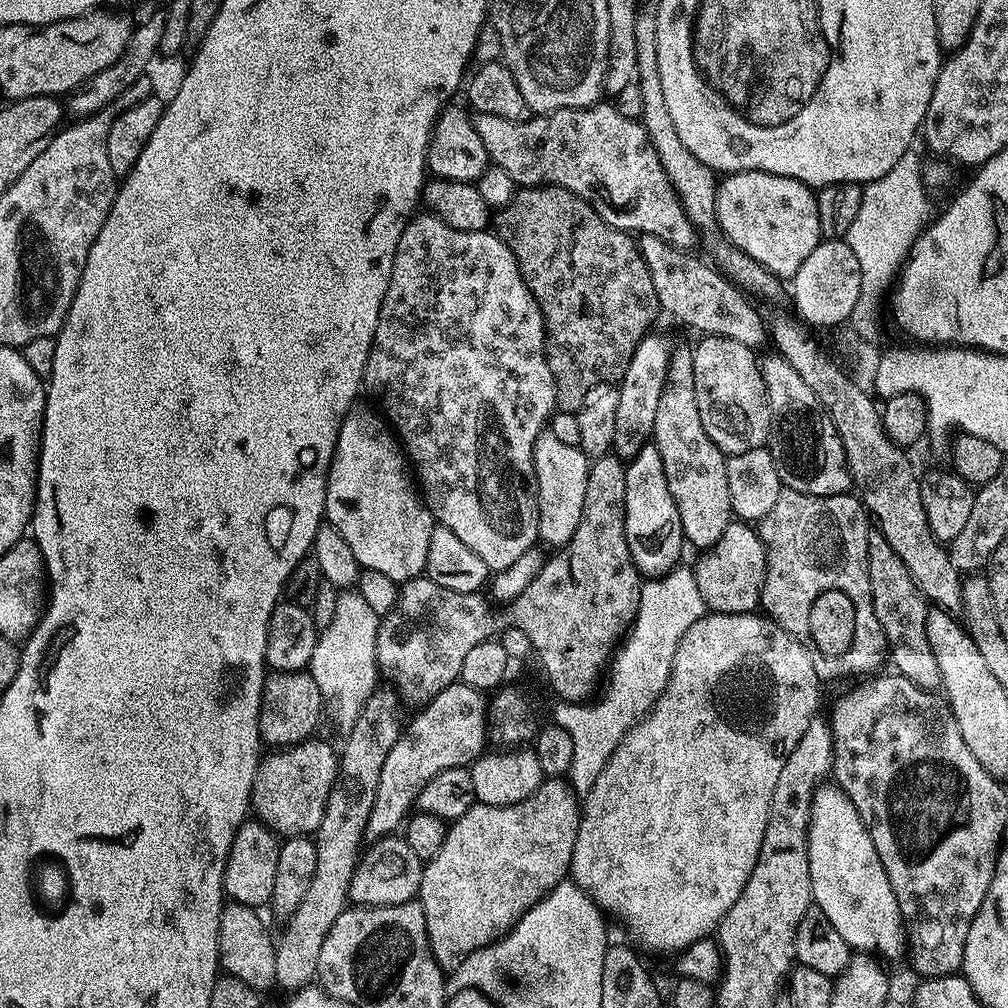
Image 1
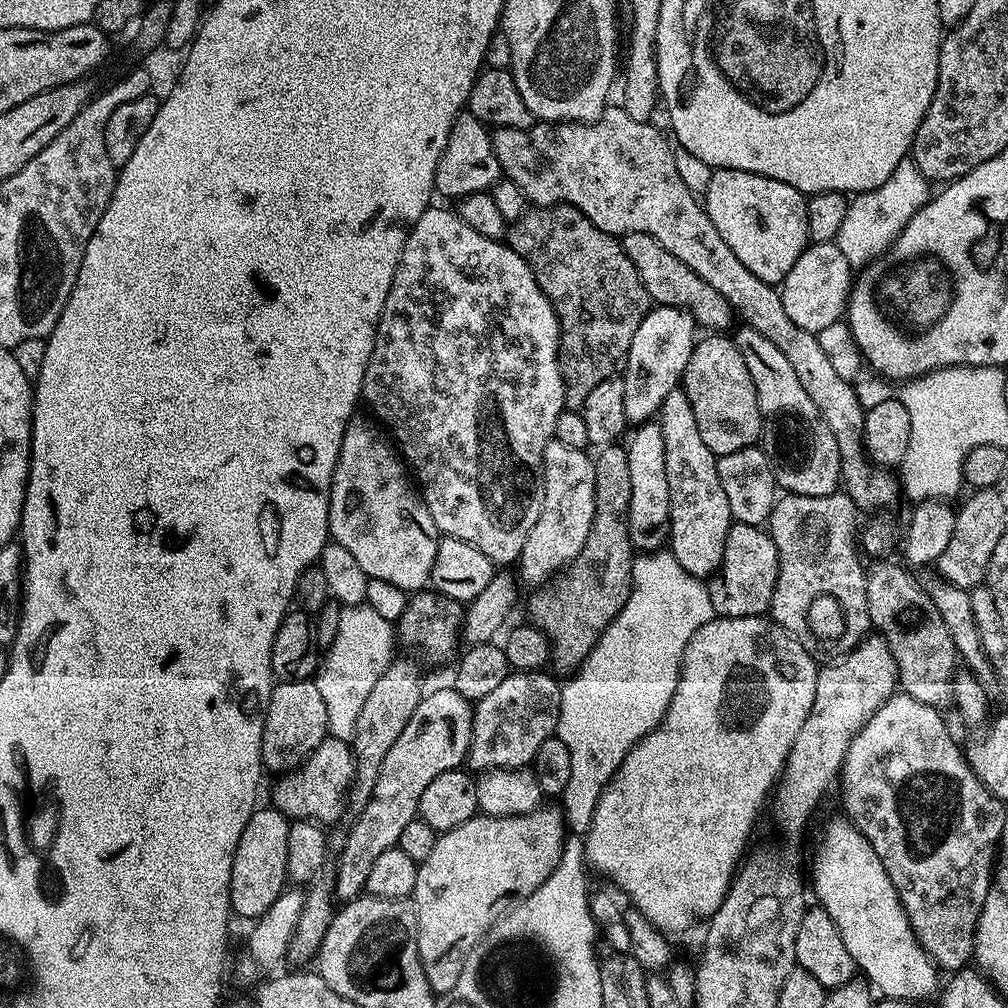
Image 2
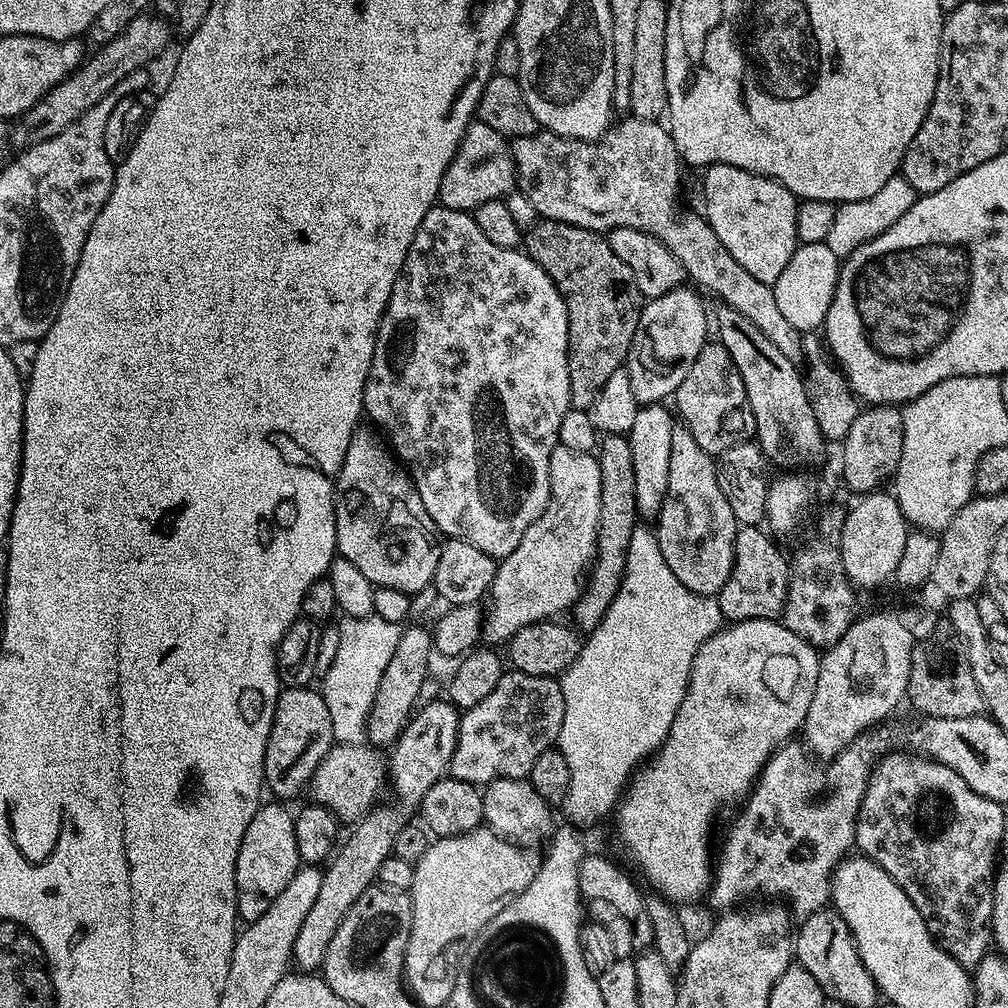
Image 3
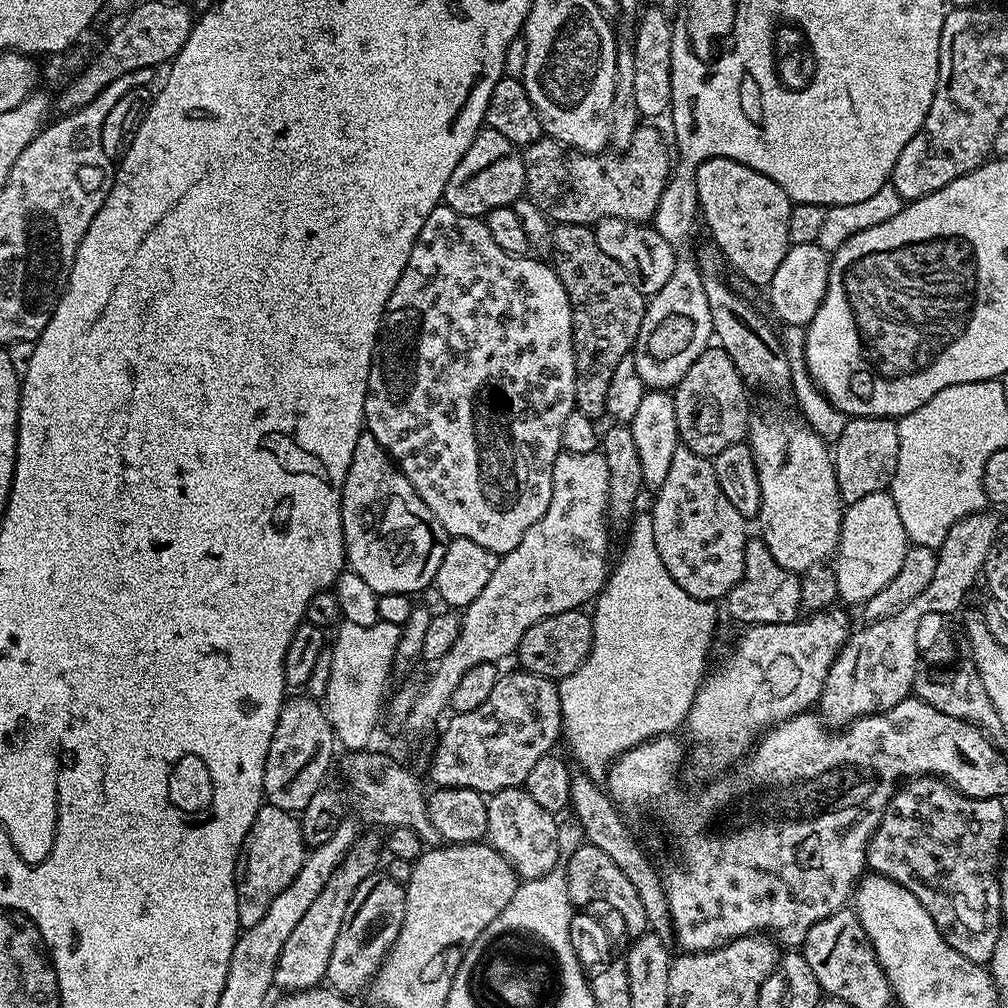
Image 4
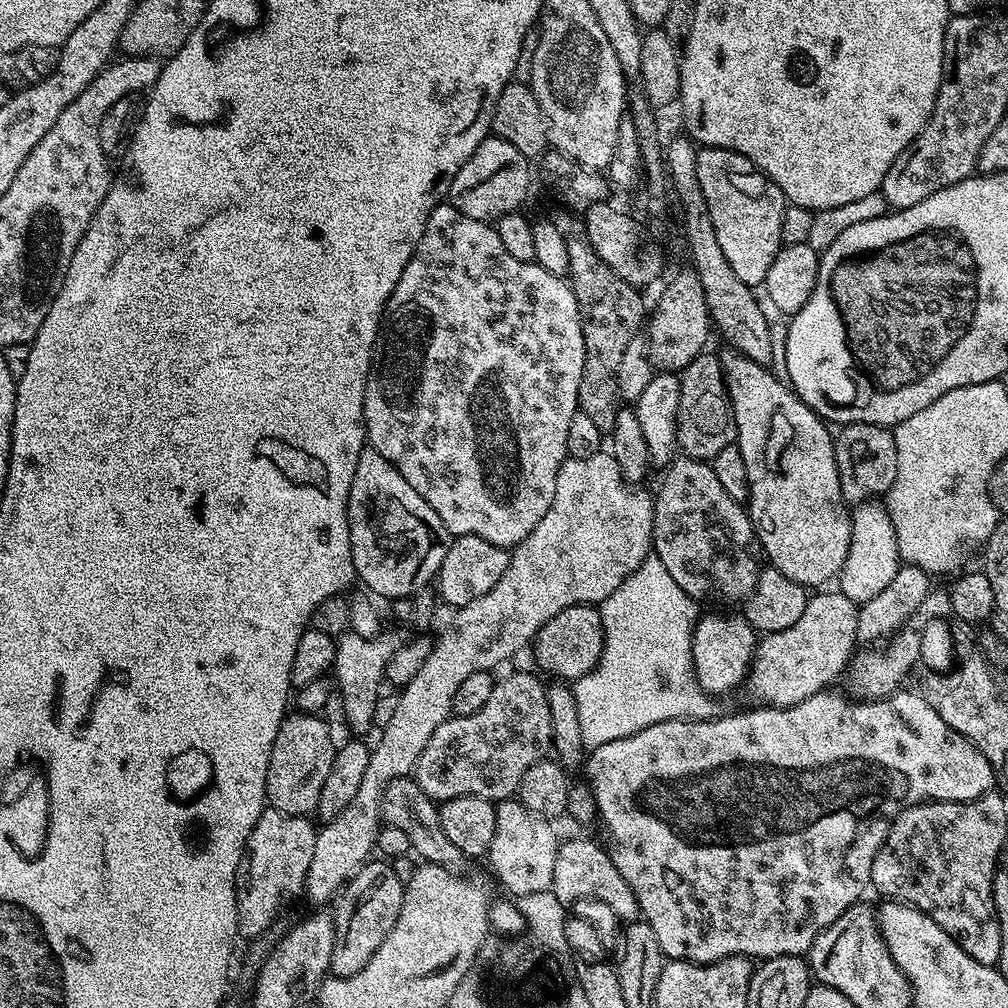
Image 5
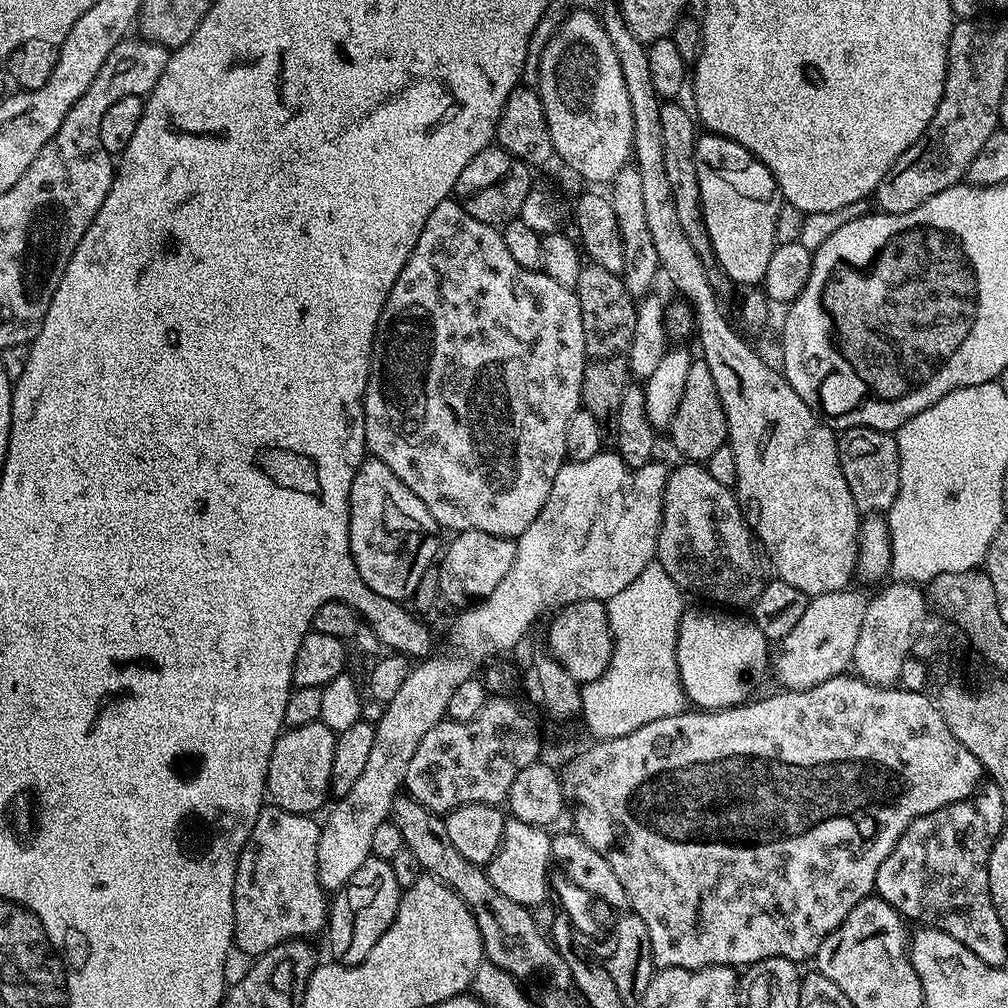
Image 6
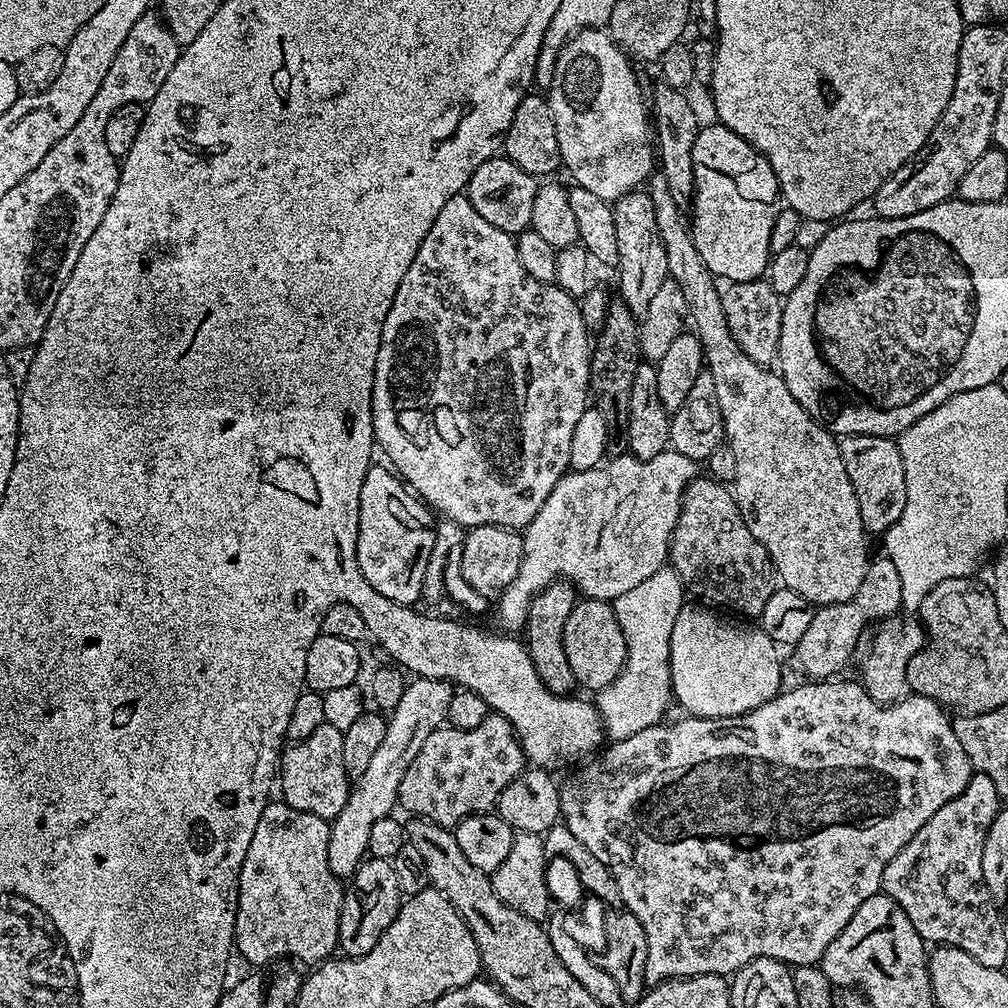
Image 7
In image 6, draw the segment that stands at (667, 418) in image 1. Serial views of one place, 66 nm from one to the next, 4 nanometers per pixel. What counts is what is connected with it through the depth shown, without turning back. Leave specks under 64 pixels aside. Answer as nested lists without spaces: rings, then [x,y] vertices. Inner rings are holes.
[[[684,462],[681,465],[681,468],[673,467],[669,471],[664,487],[656,560],[685,593],[701,592],[706,599],[713,600],[708,602],[728,610],[747,609],[756,603],[766,583],[766,576],[760,573],[760,560],[756,557],[758,548],[754,543],[752,529],[748,527],[748,521],[744,518],[744,511],[740,509],[736,500],[735,491],[716,481],[703,463]]]

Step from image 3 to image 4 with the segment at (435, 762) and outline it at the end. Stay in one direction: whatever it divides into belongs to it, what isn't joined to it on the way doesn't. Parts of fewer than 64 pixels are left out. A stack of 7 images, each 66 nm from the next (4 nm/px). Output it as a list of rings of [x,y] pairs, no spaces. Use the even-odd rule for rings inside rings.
[[[372,832],[366,833],[365,836],[364,833],[357,835],[354,846],[350,846],[338,870],[334,870],[326,886],[322,886],[322,894],[314,898],[310,910],[302,914],[298,926],[294,926],[290,938],[286,938],[286,946],[282,946],[274,981],[275,987],[281,988],[281,993],[304,992],[307,988],[317,987],[327,977],[330,954],[334,951],[338,930],[342,930],[344,920],[348,917],[358,886],[362,886],[362,882],[366,882],[377,871],[376,863],[380,860],[380,852],[382,856],[381,837],[379,840]]]

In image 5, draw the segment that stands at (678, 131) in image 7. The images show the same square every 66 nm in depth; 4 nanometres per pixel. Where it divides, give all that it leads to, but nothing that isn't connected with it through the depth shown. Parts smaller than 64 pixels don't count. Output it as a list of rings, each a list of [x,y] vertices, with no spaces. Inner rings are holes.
[[[679,134],[666,144],[666,167],[670,181],[670,192],[680,203],[680,228],[684,231],[684,240],[688,243],[688,252],[692,255],[691,267],[695,269],[701,280],[702,292],[705,295],[706,306],[709,310],[709,318],[714,325],[715,331],[724,335],[724,344],[729,348],[735,348],[737,352],[746,354],[754,362],[768,366],[773,362],[772,355],[777,355],[778,348],[772,345],[772,328],[764,317],[765,305],[756,301],[753,285],[742,282],[730,262],[726,262],[726,254],[722,254],[722,246],[718,246],[718,234],[714,234],[714,222],[710,219],[710,206],[706,206],[706,194],[702,194],[702,185],[698,183],[698,170],[696,169],[697,145],[689,140],[687,135]]]

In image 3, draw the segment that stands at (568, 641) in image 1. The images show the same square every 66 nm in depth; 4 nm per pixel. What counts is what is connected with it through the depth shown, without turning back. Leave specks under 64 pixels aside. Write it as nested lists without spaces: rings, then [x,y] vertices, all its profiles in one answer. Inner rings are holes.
[[[605,435],[598,444],[598,459],[602,470],[602,510],[598,514],[596,556],[574,605],[575,627],[584,634],[593,632],[600,625],[610,602],[614,602],[626,570],[626,550],[630,546],[630,534],[634,534],[638,527],[634,498],[634,457],[630,455],[628,437]]]

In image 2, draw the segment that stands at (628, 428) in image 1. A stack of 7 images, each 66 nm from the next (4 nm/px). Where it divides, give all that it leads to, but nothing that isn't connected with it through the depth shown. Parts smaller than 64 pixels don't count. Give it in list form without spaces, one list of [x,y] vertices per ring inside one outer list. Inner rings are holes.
[[[655,305],[649,309],[635,331],[622,368],[625,413],[629,425],[649,423],[659,413],[666,395],[683,379],[697,334],[695,320],[684,308]]]

